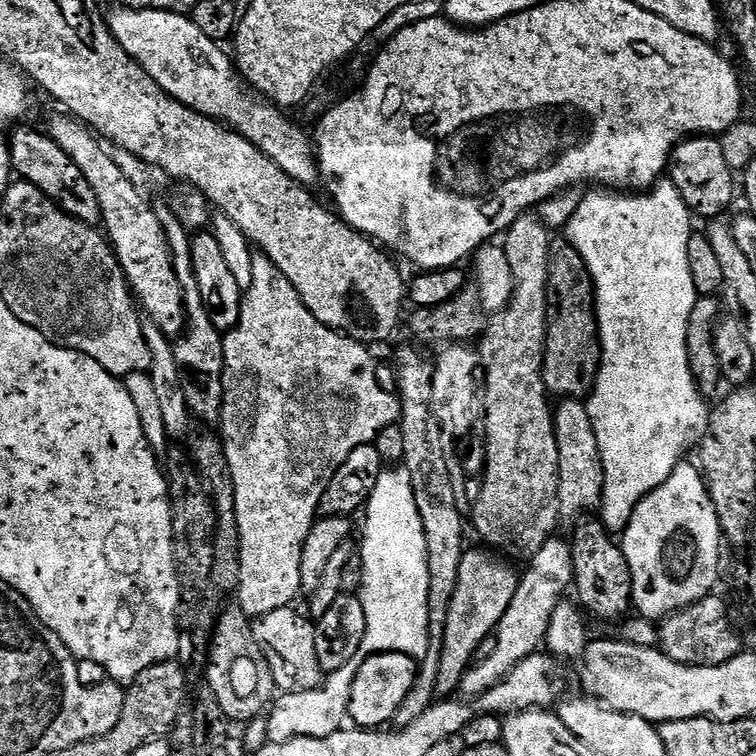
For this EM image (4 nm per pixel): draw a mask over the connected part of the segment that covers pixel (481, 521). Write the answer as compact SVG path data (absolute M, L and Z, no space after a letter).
M529 210L520 216L503 233L502 246L506 250L506 259L510 262L510 270L514 270L514 294L508 307L501 312L495 313L489 319L484 335L478 340L478 355L482 365L482 428L484 424L484 485L480 488L480 501L476 504L476 513L470 516L470 520L476 523L476 532L481 536L487 547L511 558L513 561L527 562L546 546L546 542L557 535L556 527L562 523L560 515L560 503L558 502L558 442L554 434L552 417L553 405L548 405L550 393L544 384L544 339L546 338L546 326L548 325L548 271L550 270L550 254L554 243L553 233L545 224L540 223L540 217L535 211Z

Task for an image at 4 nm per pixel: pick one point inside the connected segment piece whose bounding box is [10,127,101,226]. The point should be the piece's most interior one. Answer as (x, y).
(36, 157)

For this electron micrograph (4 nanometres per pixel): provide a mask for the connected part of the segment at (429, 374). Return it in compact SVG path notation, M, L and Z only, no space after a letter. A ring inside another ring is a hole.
M400 348L396 352L396 357L394 357L394 363L396 366L396 373L398 374L398 382L400 383L400 391L398 393L398 399L400 401L400 419L398 423L400 424L403 431L403 438L406 445L406 450L403 458L403 465L408 469L408 472L411 474L412 485L414 486L414 496L418 502L418 512L422 518L424 533L426 534L426 544L428 546L428 569L430 570L430 598L428 599L428 652L424 655L423 660L419 661L416 677L414 678L414 686L410 686L410 694L406 694L406 702L402 702L402 706L396 712L395 723L401 728L410 726L410 722L414 722L418 718L422 718L422 714L426 714L426 710L430 707L431 704L437 703L438 697L436 695L436 687L438 686L438 666L442 662L442 644L444 642L444 631L446 630L446 618L450 614L450 598L454 598L454 590L458 586L458 570L462 566L462 558L466 551L466 543L464 544L464 520L466 524L466 516L463 516L460 513L460 500L456 497L456 488L458 488L457 481L452 479L450 474L450 466L446 462L446 446L445 438L442 434L442 426L438 422L436 417L436 411L434 410L434 374L436 373L436 365L431 359L427 360L420 352L415 352L412 348Z

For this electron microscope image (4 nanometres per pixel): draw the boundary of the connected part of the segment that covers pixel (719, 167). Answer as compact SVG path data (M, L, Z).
M712 134L685 138L676 145L670 161L670 179L672 185L678 190L678 194L682 194L688 211L697 217L723 217L720 215L731 206L732 199L738 196L737 177L732 168L726 166L726 157L722 154L720 141Z

